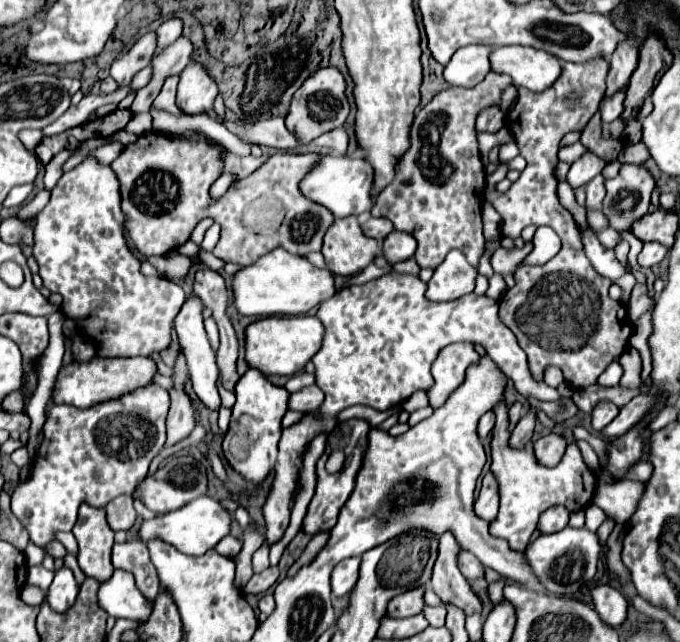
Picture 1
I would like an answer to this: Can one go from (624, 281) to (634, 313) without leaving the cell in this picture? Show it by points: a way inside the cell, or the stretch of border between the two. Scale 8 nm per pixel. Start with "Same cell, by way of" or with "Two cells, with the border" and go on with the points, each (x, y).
Two cells, with the border (626, 305), (630, 302), (631, 294), (636, 283)

